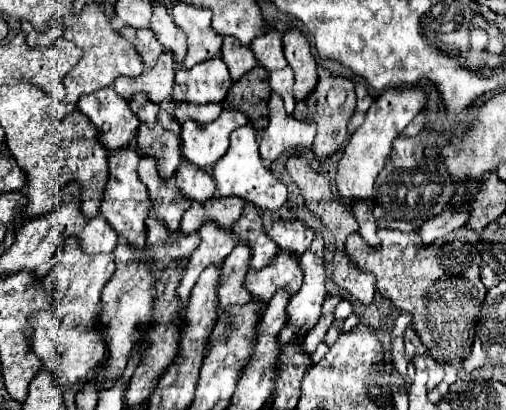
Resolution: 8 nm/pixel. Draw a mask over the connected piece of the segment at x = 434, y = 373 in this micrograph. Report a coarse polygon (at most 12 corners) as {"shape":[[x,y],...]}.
{"shape":[[427,356],[429,388],[443,380],[443,366]]}

